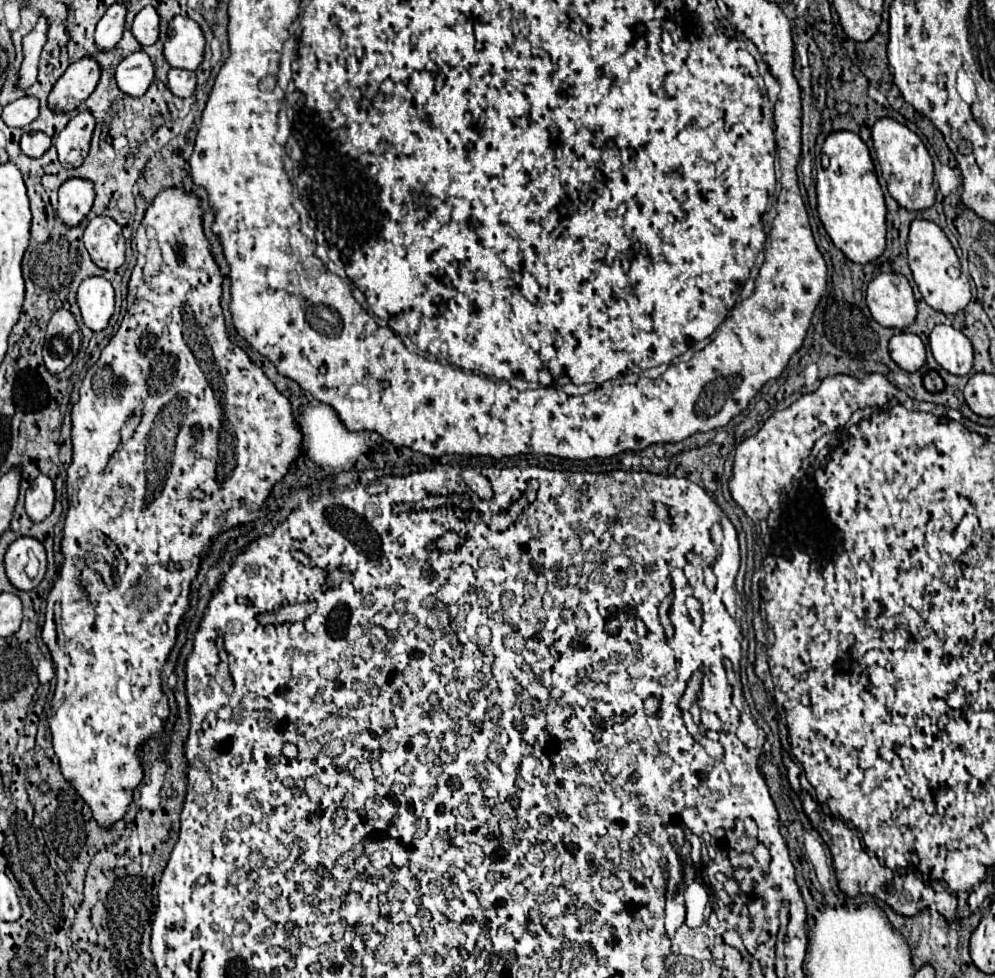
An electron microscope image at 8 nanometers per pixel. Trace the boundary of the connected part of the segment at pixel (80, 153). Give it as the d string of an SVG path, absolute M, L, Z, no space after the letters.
M79 112L59 134L55 148L63 168L79 168L89 152L95 118L91 112Z

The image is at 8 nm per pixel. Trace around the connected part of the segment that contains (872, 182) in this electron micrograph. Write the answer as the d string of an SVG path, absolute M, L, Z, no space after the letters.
M831 132L823 144L823 154L829 156L831 164L825 170L819 170L817 174L817 212L819 218L827 230L827 234L831 236L833 244L853 262L859 264L867 264L873 262L875 258L879 258L885 250L885 234L887 234L887 226L885 226L885 216L887 216L887 208L885 208L885 200L883 200L883 192L875 174L875 166L869 154L867 144L855 134L855 132Z

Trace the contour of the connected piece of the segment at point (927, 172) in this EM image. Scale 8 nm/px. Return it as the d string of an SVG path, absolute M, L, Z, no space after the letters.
M881 118L873 124L873 144L883 170L883 178L887 182L889 194L899 202L899 206L907 210L925 210L935 202L933 188L933 160L921 142L921 138L911 132L907 126L899 124L893 118Z

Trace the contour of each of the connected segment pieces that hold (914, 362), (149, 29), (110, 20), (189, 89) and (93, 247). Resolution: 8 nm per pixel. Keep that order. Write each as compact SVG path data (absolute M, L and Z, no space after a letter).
M901 332L889 342L891 358L907 372L917 372L925 364L925 344L917 334Z
M145 6L133 20L131 34L141 46L151 46L159 38L159 14L153 6Z
M113 4L105 16L97 22L95 28L95 44L101 52L109 52L121 40L123 24L125 24L127 8L123 4Z
M171 68L169 74L167 74L167 86L169 90L179 96L179 98L187 98L193 94L195 90L195 72L189 72L189 70L181 70L181 68Z
M97 216L87 224L83 242L91 260L103 270L117 270L125 262L121 226L107 216Z

